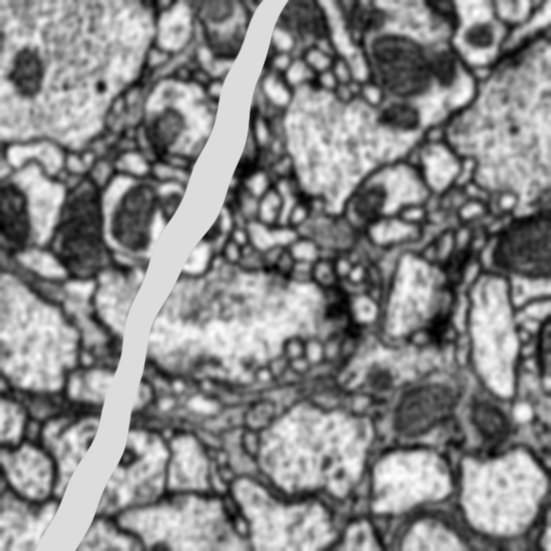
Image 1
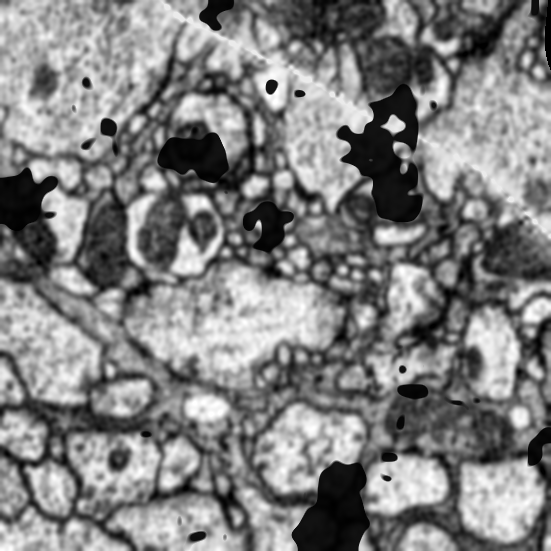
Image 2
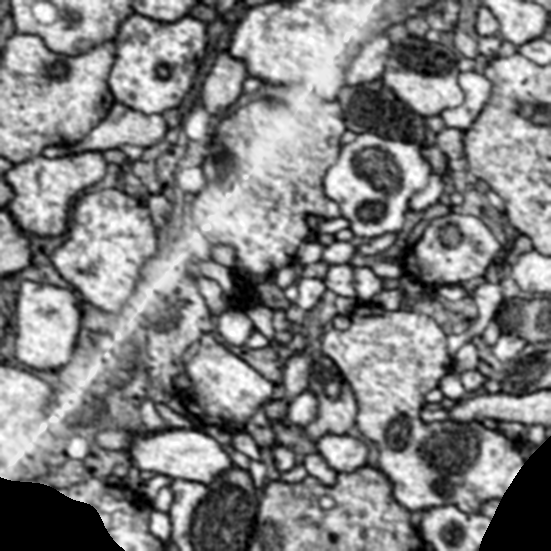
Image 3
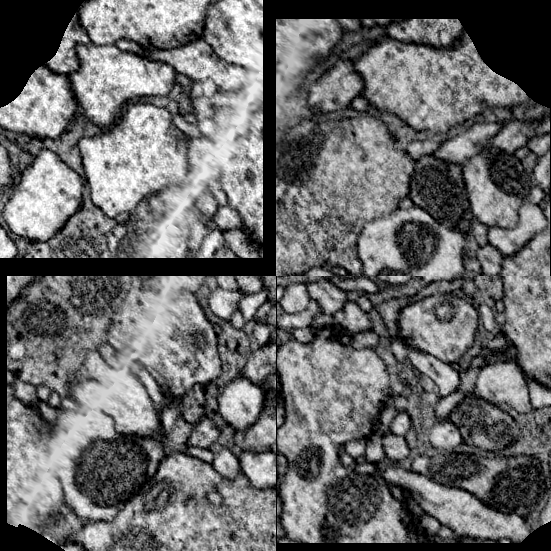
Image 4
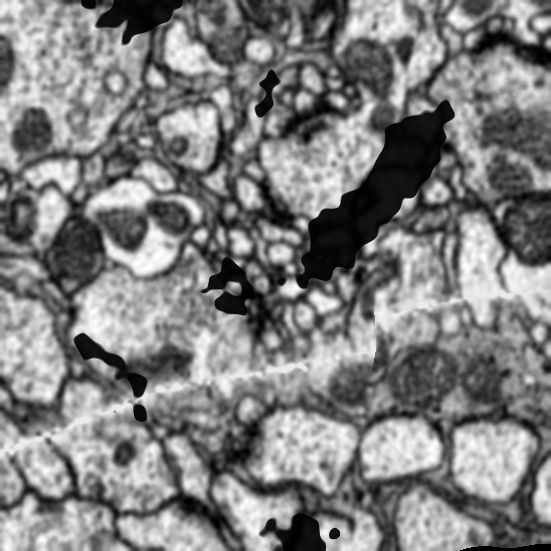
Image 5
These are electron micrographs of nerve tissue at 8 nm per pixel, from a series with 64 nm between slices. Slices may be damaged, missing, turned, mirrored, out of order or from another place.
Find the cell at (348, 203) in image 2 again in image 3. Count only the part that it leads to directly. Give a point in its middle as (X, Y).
(336, 413)

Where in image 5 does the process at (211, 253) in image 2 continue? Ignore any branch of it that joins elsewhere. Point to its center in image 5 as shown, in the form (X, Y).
(144, 230)

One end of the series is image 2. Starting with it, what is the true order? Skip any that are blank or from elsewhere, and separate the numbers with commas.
2, 1, 3, 4, 5

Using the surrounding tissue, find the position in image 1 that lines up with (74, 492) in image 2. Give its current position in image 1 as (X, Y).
(51, 481)

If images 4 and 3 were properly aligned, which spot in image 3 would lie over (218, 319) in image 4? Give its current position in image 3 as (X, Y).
(244, 345)

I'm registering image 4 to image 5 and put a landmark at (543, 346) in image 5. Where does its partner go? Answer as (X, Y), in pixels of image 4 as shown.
(29, 389)

